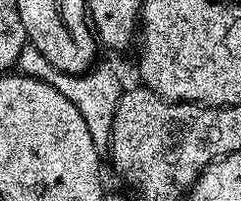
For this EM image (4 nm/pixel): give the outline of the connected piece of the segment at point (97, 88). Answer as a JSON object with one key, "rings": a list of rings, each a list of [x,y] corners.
{"rings":[[[29,43],[21,49],[16,66],[21,76],[38,78],[56,88],[56,91],[60,91],[83,116],[92,134],[92,143],[95,143],[100,151],[104,151],[110,145],[112,120],[115,119],[116,107],[119,106],[119,99],[122,98],[124,85],[121,85],[119,77],[112,70],[98,68],[80,74],[64,73],[53,67],[52,63],[49,63],[48,59],[45,59],[44,55]]]}

